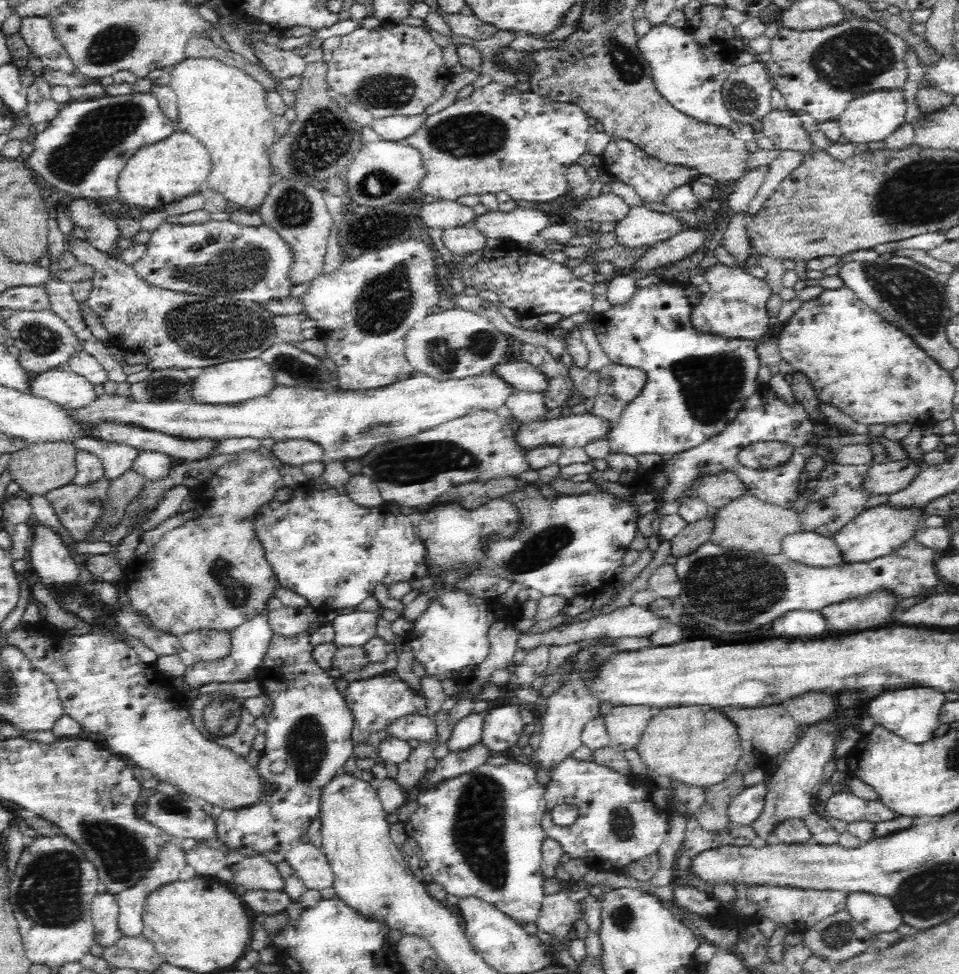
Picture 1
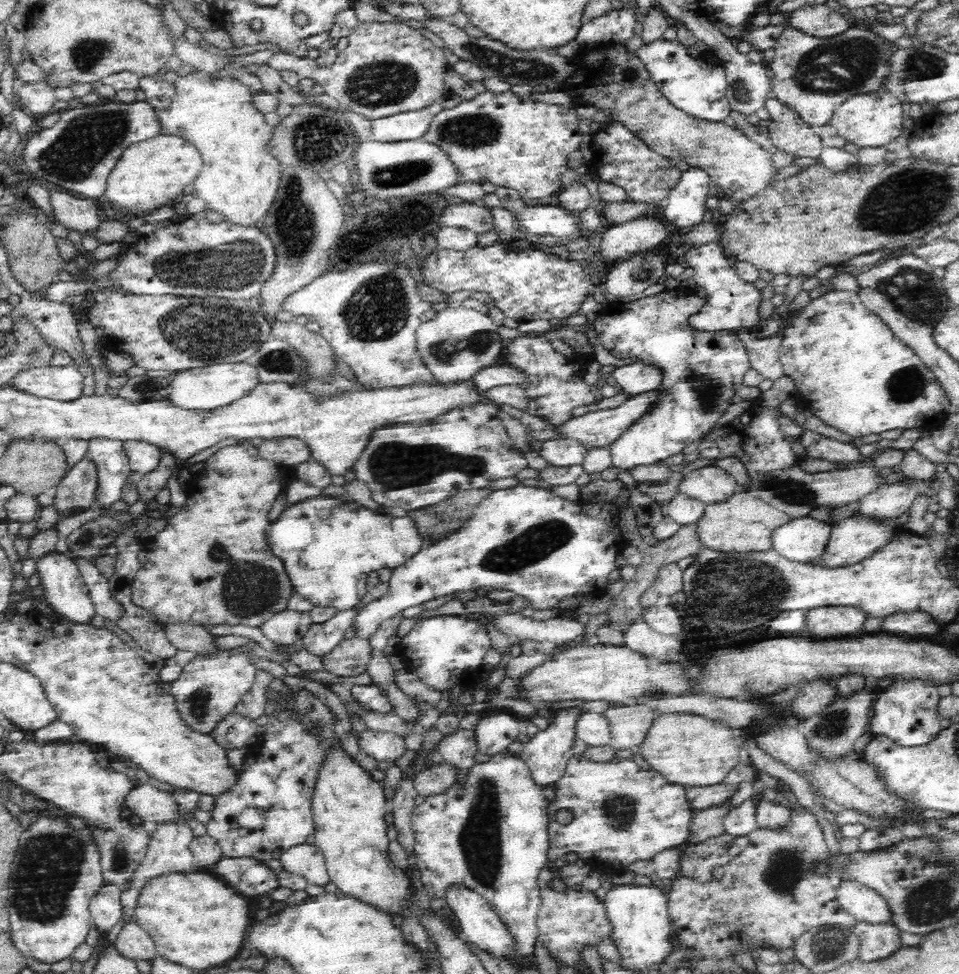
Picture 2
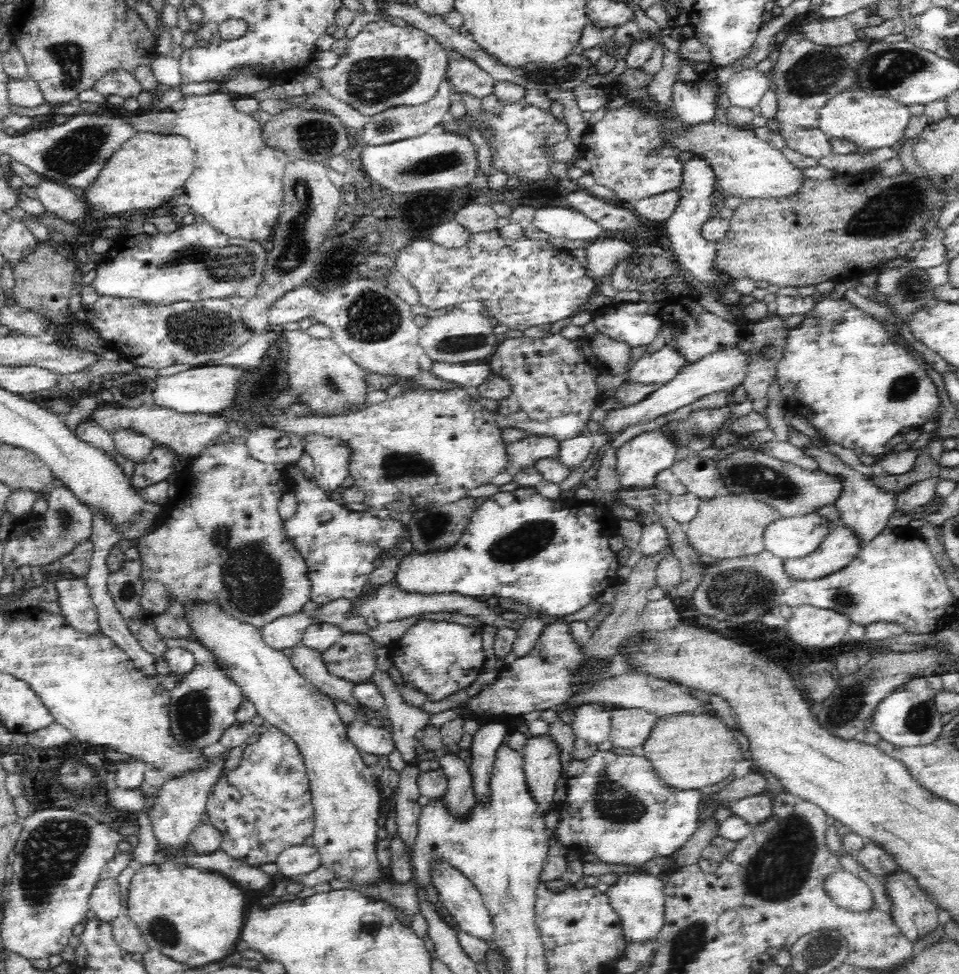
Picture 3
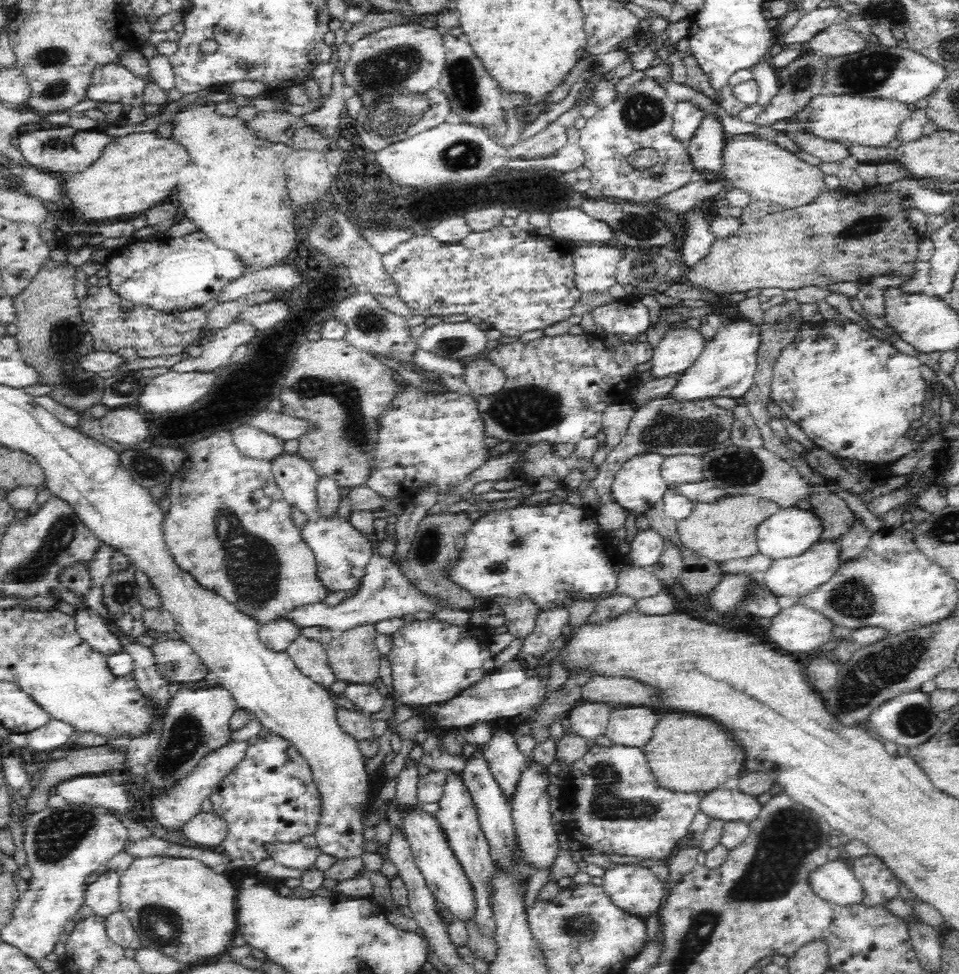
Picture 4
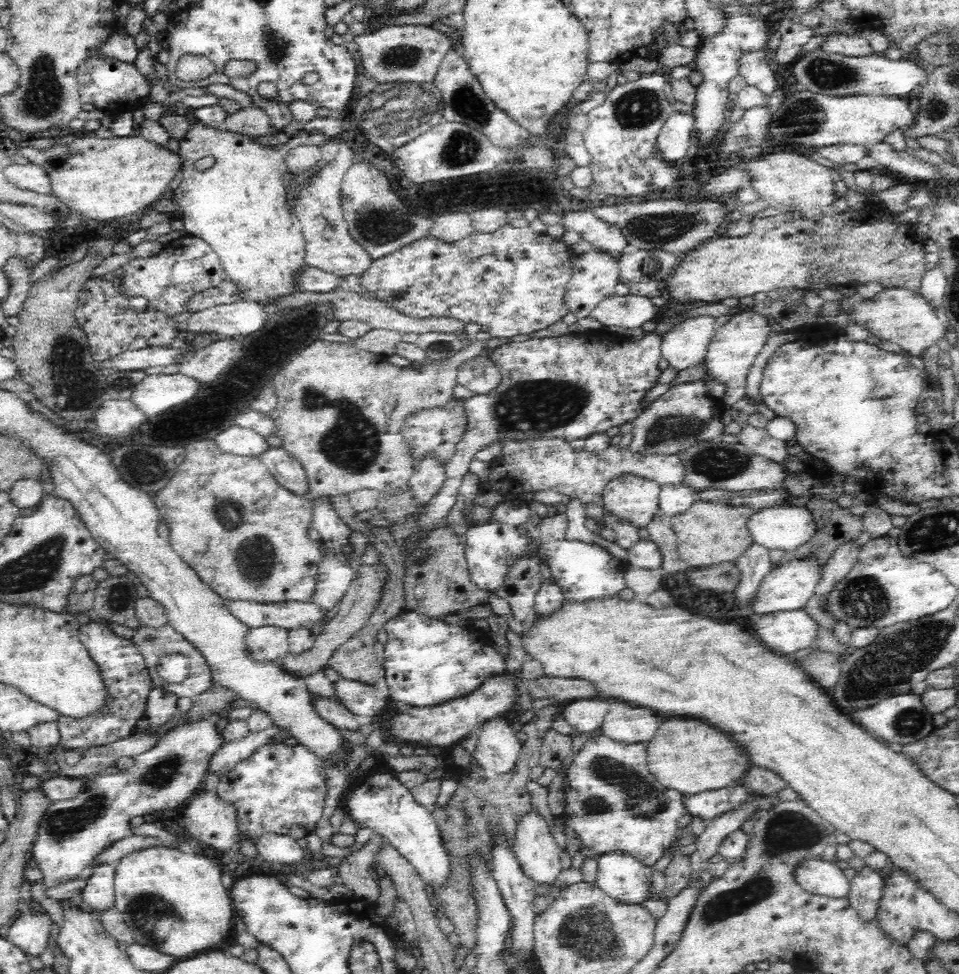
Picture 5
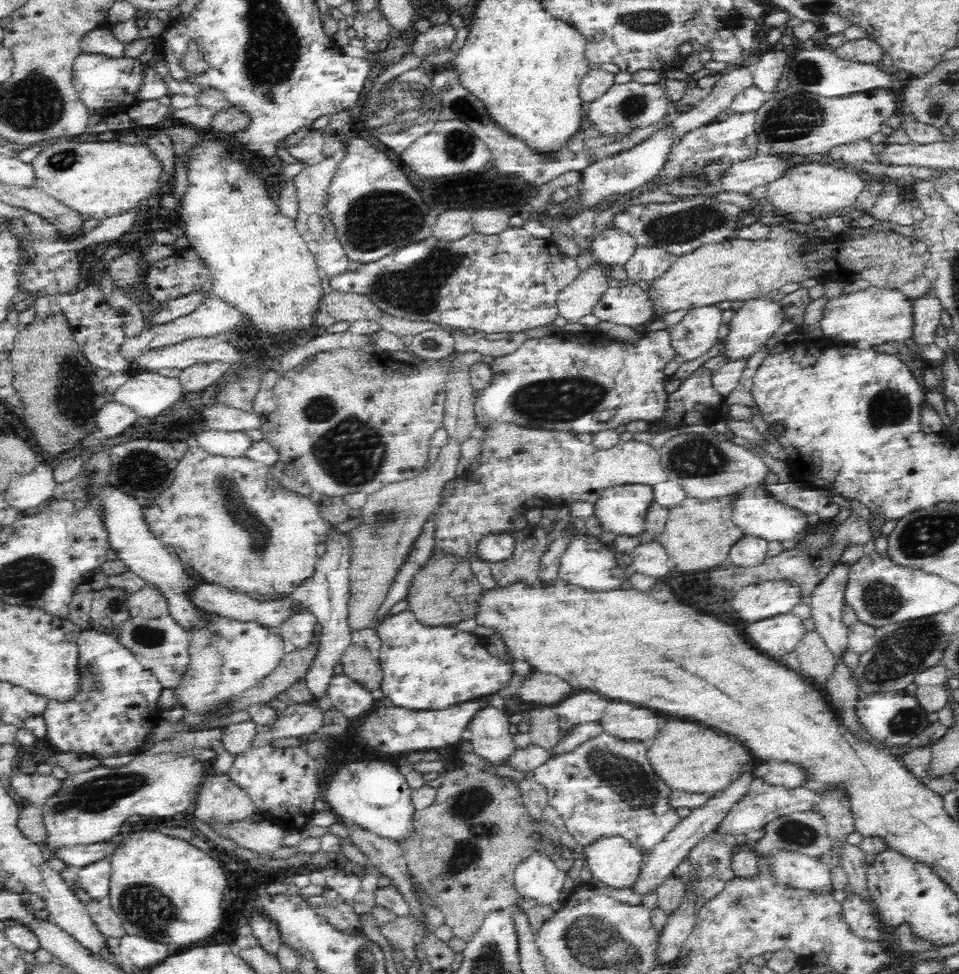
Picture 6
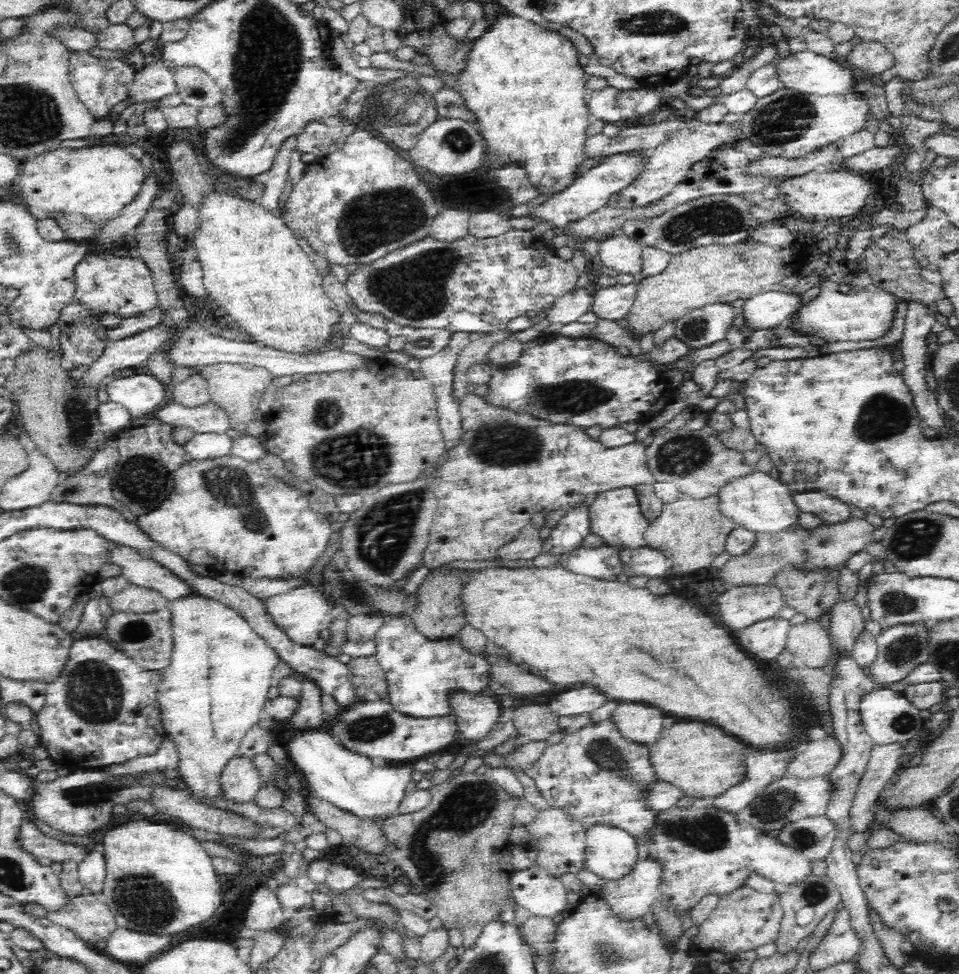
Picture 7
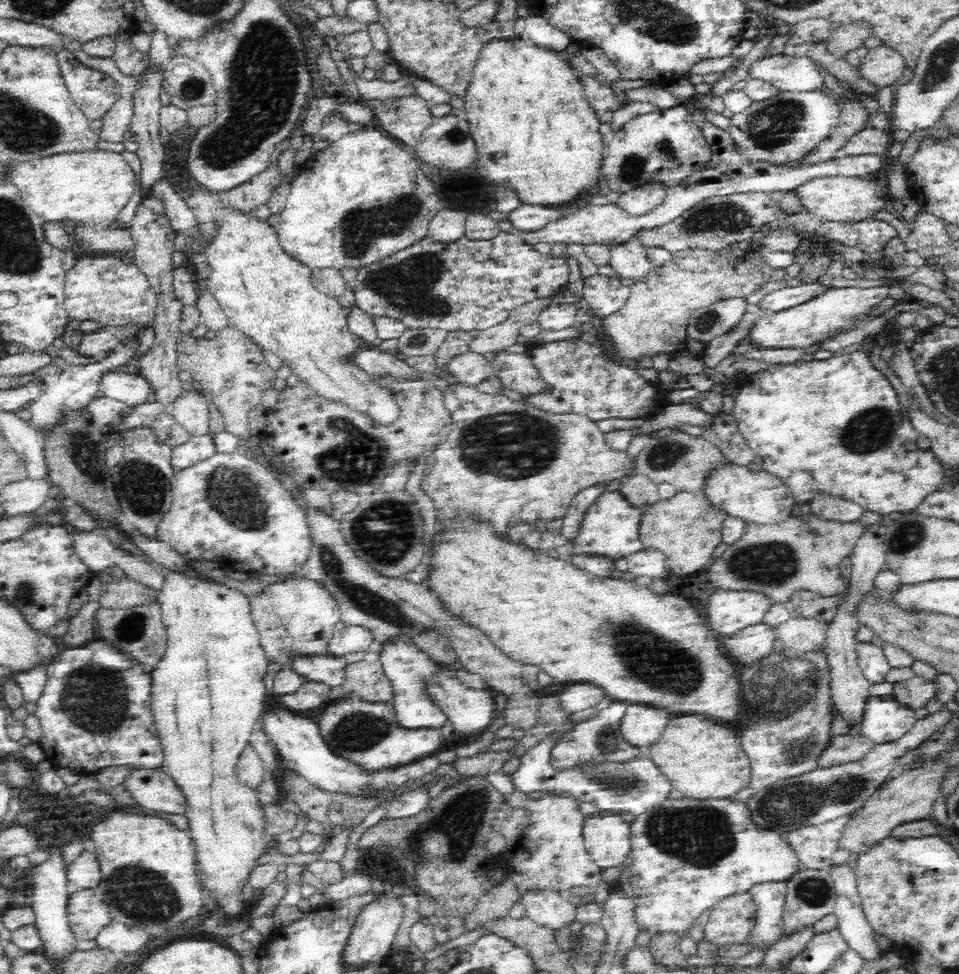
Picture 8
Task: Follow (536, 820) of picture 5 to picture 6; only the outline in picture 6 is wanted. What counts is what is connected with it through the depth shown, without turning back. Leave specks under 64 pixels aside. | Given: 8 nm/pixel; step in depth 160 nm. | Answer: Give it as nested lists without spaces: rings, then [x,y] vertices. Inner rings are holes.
[[[536,852],[516,868],[514,885],[522,899],[534,900],[538,907],[551,907],[560,900],[566,878],[546,854]]]

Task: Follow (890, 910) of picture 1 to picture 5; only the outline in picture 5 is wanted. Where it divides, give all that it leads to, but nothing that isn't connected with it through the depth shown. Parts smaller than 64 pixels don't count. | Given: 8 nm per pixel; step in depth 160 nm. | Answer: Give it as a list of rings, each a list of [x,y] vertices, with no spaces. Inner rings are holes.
[[[808,859],[796,864],[792,882],[804,891],[827,898],[842,898],[850,890],[850,881],[836,864],[822,859]]]

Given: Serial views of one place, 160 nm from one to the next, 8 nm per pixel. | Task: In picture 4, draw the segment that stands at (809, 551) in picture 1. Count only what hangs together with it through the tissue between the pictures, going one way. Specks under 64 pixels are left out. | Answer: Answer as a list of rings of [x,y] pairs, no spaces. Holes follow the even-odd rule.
[[[796,506],[769,515],[755,533],[759,552],[776,560],[806,552],[819,542],[822,531],[821,520],[812,511]]]

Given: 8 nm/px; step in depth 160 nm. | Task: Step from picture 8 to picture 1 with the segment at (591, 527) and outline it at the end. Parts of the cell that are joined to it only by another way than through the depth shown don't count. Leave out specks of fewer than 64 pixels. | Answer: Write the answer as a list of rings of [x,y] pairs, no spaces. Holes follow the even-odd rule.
[[[661,280],[657,284],[652,283],[646,287],[639,288],[632,298],[624,304],[611,305],[611,308],[602,312],[594,318],[594,331],[596,336],[608,355],[608,359],[614,364],[628,366],[630,368],[638,368],[647,372],[647,384],[637,398],[634,398],[628,406],[627,410],[622,412],[619,422],[613,426],[611,434],[606,437],[608,440],[609,450],[616,454],[626,454],[628,456],[640,456],[640,454],[678,454],[691,448],[696,448],[702,442],[706,442],[710,436],[718,434],[724,430],[733,418],[744,408],[745,401],[756,392],[760,387],[757,381],[758,371],[761,366],[758,361],[758,355],[755,351],[755,340],[728,338],[714,336],[706,332],[698,331],[691,323],[691,314],[694,309],[700,307],[701,301],[704,300],[703,294],[692,283],[668,282]]]

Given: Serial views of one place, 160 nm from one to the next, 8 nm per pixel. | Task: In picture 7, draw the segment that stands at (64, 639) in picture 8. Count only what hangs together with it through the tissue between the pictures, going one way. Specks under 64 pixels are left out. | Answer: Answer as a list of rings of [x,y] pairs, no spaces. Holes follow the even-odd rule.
[[[105,596],[88,599],[84,605],[80,622],[72,635],[81,639],[101,635],[106,619],[113,612]]]

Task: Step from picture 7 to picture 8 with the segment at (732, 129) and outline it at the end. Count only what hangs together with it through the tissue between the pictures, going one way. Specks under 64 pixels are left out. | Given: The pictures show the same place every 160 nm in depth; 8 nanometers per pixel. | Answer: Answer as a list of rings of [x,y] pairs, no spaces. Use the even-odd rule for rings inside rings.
[[[642,186],[642,188],[630,190],[626,194],[620,194],[617,205],[632,218],[640,218],[640,216],[652,212],[656,206],[660,206],[665,196],[664,186]]]

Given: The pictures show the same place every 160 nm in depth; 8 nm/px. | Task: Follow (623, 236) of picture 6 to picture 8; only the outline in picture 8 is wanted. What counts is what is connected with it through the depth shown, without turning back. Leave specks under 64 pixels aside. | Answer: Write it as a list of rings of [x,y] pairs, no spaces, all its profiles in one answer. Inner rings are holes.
[[[635,237],[625,244],[610,245],[610,248],[610,265],[618,273],[618,279],[626,286],[631,287],[635,282],[642,280],[655,267],[648,258],[647,247]]]

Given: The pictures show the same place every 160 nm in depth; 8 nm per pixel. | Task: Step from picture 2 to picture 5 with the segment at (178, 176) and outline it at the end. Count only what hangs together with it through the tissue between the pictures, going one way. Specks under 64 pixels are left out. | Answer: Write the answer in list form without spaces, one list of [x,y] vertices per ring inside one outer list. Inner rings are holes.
[[[142,135],[80,137],[54,142],[47,147],[22,147],[18,155],[45,171],[50,179],[51,194],[70,210],[100,222],[144,210],[150,202],[162,198],[170,180],[182,168],[178,154],[146,140]]]

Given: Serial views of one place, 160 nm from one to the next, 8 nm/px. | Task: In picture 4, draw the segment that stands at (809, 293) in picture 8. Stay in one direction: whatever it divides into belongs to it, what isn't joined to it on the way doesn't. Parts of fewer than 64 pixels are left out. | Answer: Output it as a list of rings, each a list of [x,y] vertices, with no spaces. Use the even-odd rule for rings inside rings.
[[[736,318],[730,324],[723,324],[719,331],[705,344],[700,357],[686,370],[679,382],[679,386],[668,394],[669,398],[675,400],[700,400],[712,399],[715,397],[744,397],[753,384],[755,373],[757,372],[758,348],[762,342],[760,326],[752,324],[748,319]]]

